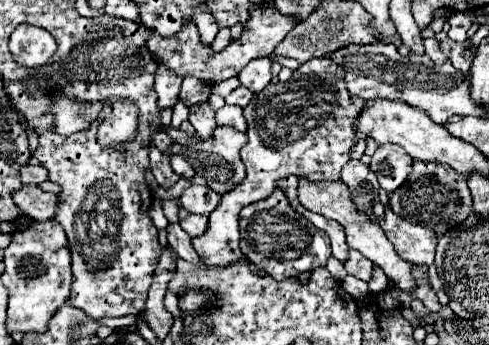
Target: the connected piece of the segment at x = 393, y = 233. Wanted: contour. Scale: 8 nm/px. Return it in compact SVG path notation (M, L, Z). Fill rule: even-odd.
M385 207L385 215L379 219L385 221L385 233L391 237L391 243L395 245L397 253L407 259L409 263L427 267L429 271L429 279L431 279L431 287L439 293L439 303L447 305L449 297L445 295L443 283L437 275L433 257L435 257L435 247L437 247L437 233L429 231L429 227L421 227L421 225L413 225L405 219L401 219L399 215L395 215L391 211L391 207Z

